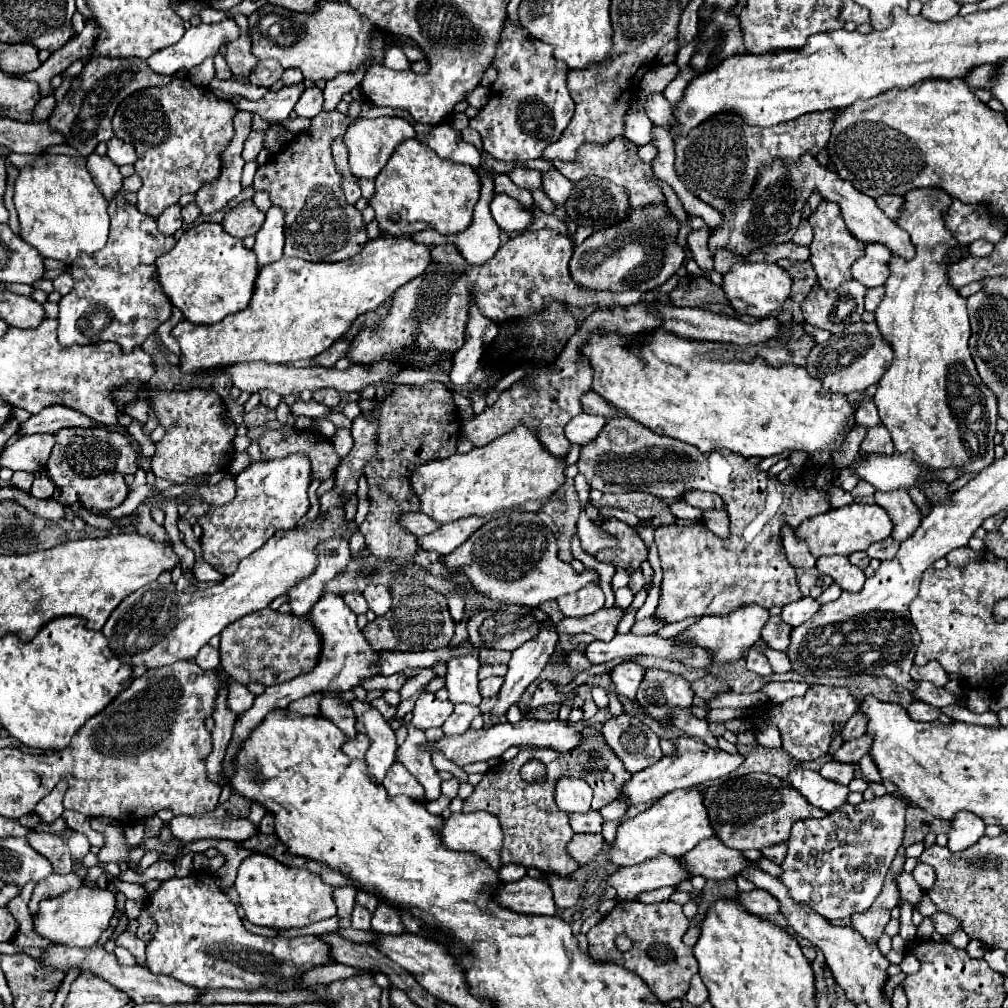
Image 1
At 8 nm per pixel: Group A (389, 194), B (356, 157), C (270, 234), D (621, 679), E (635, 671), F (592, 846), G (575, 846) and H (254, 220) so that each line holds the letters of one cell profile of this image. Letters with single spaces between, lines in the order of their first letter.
A
B
C
D E
F G
H

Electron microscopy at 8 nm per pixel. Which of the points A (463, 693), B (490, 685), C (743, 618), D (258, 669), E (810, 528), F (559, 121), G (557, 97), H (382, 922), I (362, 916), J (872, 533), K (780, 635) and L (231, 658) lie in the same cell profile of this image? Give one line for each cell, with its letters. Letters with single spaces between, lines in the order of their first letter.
A
B
C
D L
E J
F G
H
I
K

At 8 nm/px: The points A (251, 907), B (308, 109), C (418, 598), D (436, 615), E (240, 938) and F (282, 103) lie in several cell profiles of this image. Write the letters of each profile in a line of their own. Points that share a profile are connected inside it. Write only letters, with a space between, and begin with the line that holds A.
A
B
C D
E
F

